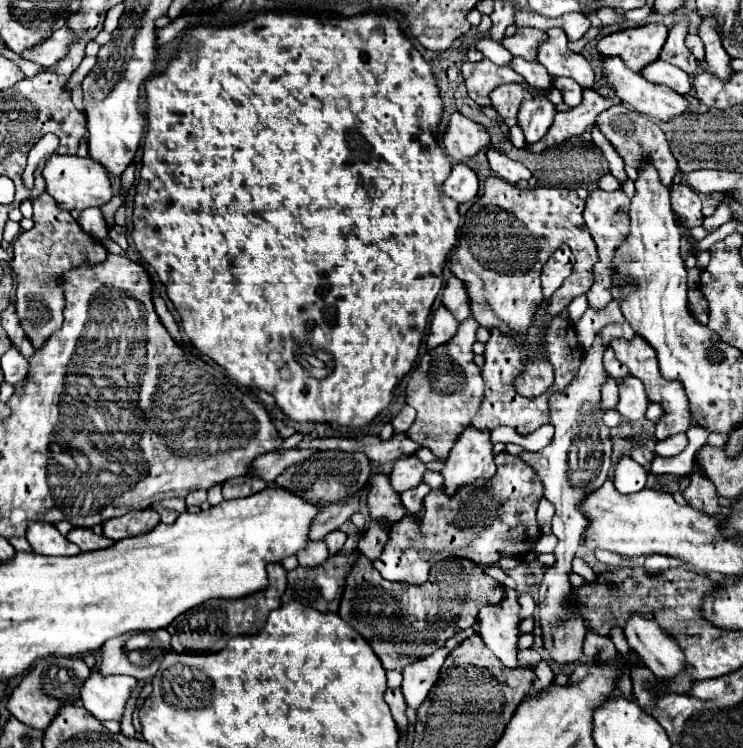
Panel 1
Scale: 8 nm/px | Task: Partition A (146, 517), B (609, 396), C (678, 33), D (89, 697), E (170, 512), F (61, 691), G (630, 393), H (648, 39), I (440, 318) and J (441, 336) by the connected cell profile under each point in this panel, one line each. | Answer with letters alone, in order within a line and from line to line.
A
B
C
D
E
F
G
H
I J

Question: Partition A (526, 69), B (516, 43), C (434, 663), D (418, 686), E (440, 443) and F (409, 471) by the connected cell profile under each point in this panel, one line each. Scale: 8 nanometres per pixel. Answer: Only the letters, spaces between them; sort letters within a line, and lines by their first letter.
A
B
C D
E
F

